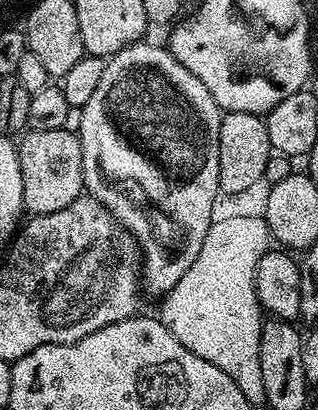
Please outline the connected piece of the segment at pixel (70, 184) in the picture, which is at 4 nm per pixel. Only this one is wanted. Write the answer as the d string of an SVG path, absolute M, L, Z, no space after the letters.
M60 129L29 130L18 143L21 158L21 175L24 181L23 206L31 213L43 215L56 213L64 205L72 205L84 194L82 186L82 146L73 130Z

